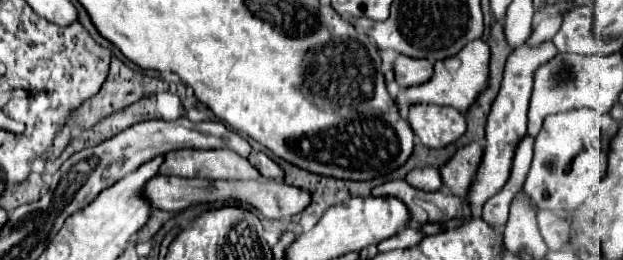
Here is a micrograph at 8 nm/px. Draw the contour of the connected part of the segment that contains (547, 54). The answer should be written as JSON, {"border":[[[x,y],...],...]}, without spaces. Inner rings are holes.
{"border":[[[543,43],[541,47],[521,45],[507,59],[503,87],[501,87],[499,97],[495,99],[493,109],[487,119],[485,157],[483,157],[483,163],[477,171],[477,177],[475,177],[471,193],[469,193],[469,201],[471,201],[471,205],[475,205],[475,209],[481,209],[485,205],[485,201],[491,195],[499,193],[503,189],[503,185],[507,183],[507,179],[511,175],[511,167],[513,167],[515,147],[527,133],[527,109],[529,109],[529,99],[531,99],[531,89],[533,89],[533,73],[539,65],[547,63],[547,59],[555,57],[555,53],[557,53],[557,49],[553,43]]]}

